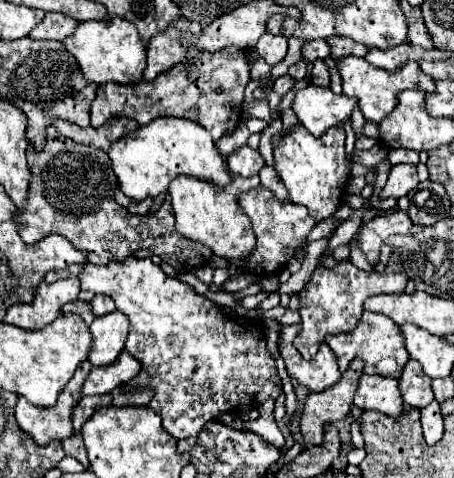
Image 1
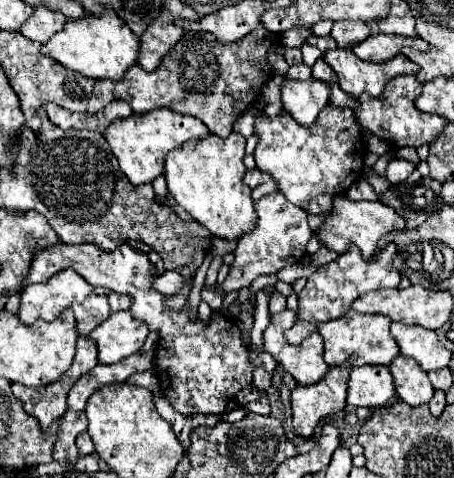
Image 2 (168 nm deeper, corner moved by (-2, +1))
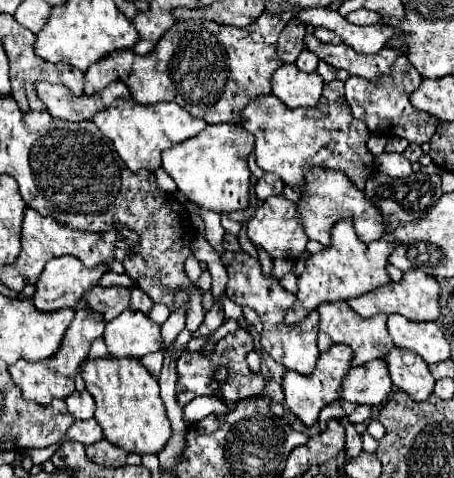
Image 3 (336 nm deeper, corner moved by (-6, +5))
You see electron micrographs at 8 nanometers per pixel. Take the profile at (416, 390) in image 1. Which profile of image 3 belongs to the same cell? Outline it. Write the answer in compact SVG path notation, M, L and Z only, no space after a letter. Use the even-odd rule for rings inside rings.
M391 348L383 360L389 368L393 384L405 390L411 398L425 400L433 392L435 378L419 354L403 348Z

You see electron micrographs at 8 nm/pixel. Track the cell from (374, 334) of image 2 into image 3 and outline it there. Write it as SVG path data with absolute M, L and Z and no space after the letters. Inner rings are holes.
M325 302L317 310L321 314L319 336L317 336L317 346L319 346L321 352L325 352L333 344L347 344L353 350L353 362L351 364L361 366L369 360L383 358L393 348L393 342L391 342L389 332L387 332L387 316L385 314L361 318L359 314L355 314L351 310L351 306L347 302L335 302L335 304Z

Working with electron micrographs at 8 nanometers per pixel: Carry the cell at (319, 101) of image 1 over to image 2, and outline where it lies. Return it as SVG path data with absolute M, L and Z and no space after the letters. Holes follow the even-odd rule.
M285 80L281 86L281 100L285 112L289 112L299 124L311 126L323 106L329 104L329 84L319 80Z

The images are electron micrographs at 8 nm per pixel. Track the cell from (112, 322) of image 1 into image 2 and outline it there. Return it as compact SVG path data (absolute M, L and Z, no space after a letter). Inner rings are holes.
M113 312L87 338L95 342L101 364L115 364L139 352L149 330L129 312Z

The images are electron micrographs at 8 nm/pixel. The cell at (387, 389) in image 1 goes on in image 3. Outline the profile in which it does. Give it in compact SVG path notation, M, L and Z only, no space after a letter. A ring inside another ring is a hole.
M371 360L363 366L351 368L347 378L343 380L341 400L379 406L393 390L393 382L389 378L387 364L383 360Z

